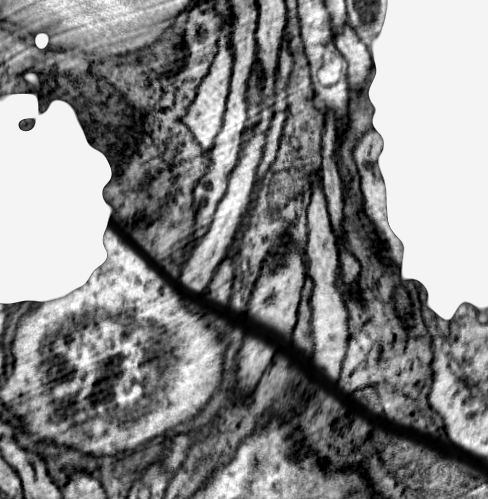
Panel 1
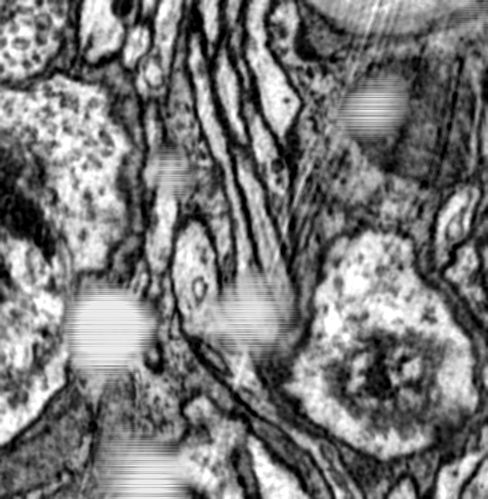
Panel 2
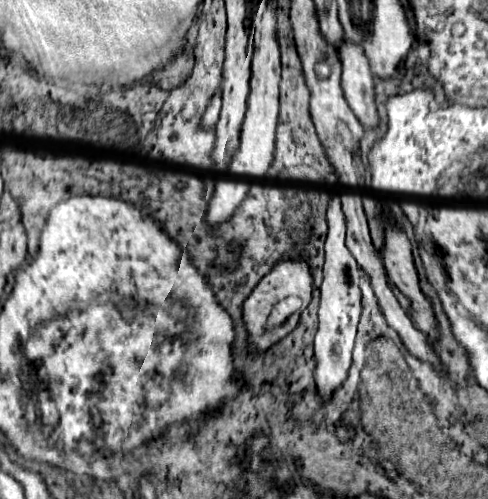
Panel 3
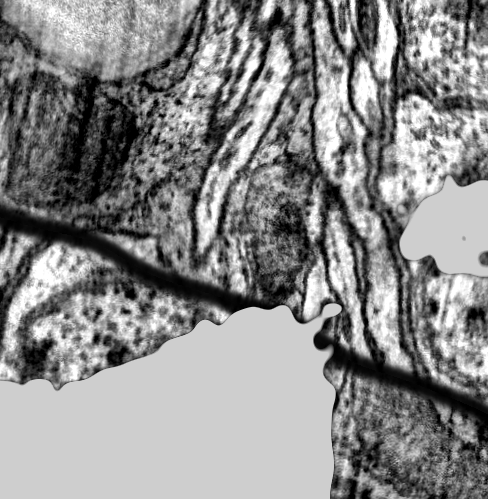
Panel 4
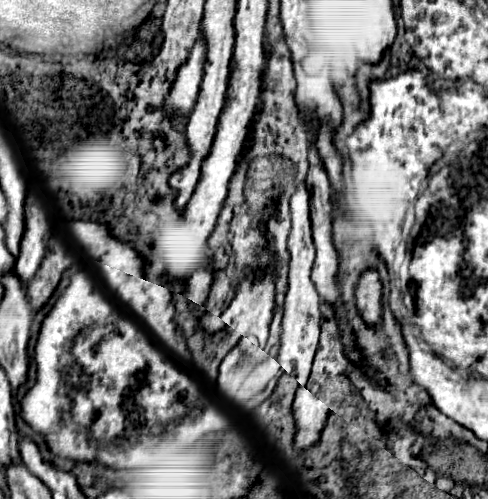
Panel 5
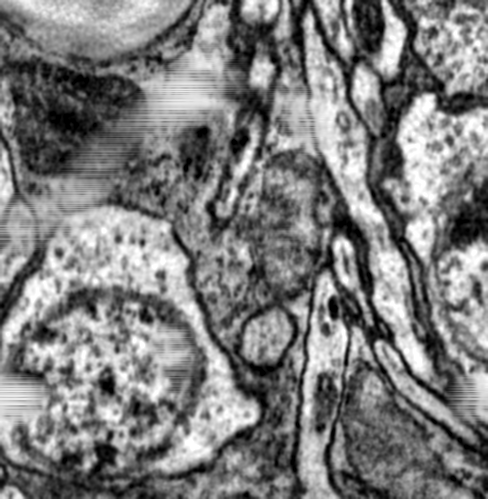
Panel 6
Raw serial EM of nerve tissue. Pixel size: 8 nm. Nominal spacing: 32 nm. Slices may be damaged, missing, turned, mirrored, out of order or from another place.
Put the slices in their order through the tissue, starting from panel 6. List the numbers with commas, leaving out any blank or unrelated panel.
6, 4, 3, 5, 1, 2

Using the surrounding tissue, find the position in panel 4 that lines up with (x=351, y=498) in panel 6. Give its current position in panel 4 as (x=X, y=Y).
(x=353, y=476)

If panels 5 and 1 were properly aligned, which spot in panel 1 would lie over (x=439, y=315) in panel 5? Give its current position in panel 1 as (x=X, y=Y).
(x=474, y=328)

